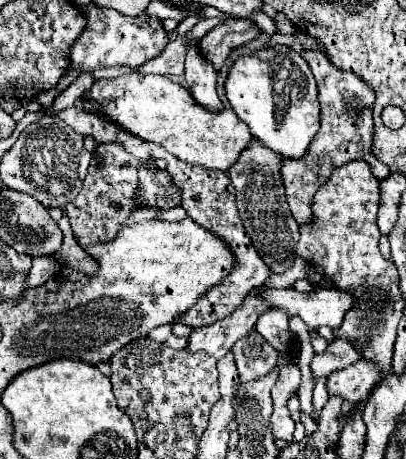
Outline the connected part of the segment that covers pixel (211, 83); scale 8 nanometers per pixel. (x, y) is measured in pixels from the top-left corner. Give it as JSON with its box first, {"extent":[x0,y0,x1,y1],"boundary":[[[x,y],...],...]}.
{"extent":[185,43,223,111],"boundary":[[[197,43],[187,49],[187,61],[185,61],[185,81],[189,85],[189,91],[197,103],[209,111],[221,111],[223,103],[217,95],[217,73],[209,63],[201,61],[201,55],[197,55]]]}

